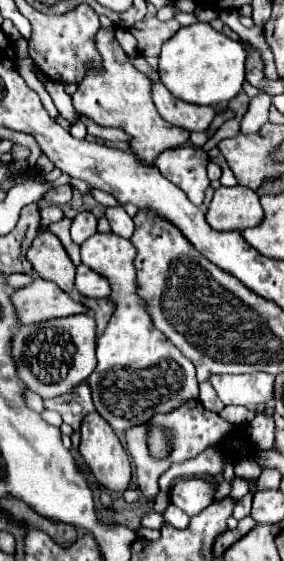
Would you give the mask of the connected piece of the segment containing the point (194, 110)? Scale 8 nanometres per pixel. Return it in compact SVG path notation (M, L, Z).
M153 83L153 101L165 121L189 131L207 131L217 115L215 107L211 105L191 105L175 99L161 83Z

